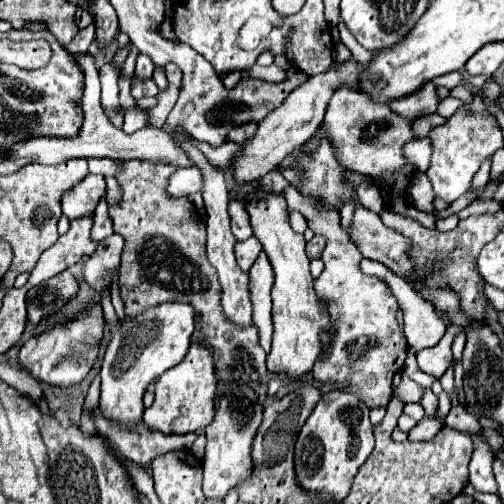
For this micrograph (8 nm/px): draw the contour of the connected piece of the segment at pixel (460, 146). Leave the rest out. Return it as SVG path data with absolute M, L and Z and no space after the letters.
M475 97L471 105L465 105L473 113L459 111L455 113L443 127L435 127L429 133L429 139L433 141L433 159L429 165L429 179L433 183L435 195L445 199L447 203L453 203L457 197L467 193L471 189L471 179L479 171L479 165L493 155L497 149L503 147L503 135L501 127L493 119L493 115L487 111L485 103Z

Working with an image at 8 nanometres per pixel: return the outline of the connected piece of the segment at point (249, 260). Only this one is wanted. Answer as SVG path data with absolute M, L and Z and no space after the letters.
M249 237L249 239L243 241L243 243L237 243L237 245L235 245L237 265L239 265L245 273L249 273L249 269L251 269L251 265L255 263L259 251L261 251L261 245L259 245L259 241L257 241L255 237Z

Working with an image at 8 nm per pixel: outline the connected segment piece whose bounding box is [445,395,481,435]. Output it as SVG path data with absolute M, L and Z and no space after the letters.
M453 395L453 409L449 411L449 415L445 417L445 425L449 425L451 429L459 429L463 433L479 433L481 425L477 421L475 415L471 415L463 405L457 403L455 395Z

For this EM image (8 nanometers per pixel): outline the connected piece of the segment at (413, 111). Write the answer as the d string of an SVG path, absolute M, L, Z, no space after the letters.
M425 83L417 93L413 93L411 97L391 101L389 107L407 119L417 119L417 117L437 113L439 101L441 97L437 95L437 87L433 83Z

